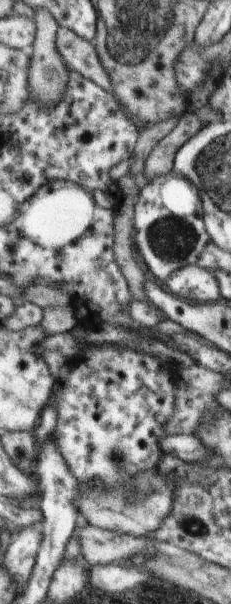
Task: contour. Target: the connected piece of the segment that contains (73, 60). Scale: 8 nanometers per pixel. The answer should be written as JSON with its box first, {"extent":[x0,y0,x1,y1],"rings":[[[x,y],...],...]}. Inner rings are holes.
{"extent":[56,26,112,92],"rings":[[[60,26],[56,45],[70,70],[79,71],[85,78],[112,92],[112,78],[106,71],[94,42],[79,36],[70,28]]]}

